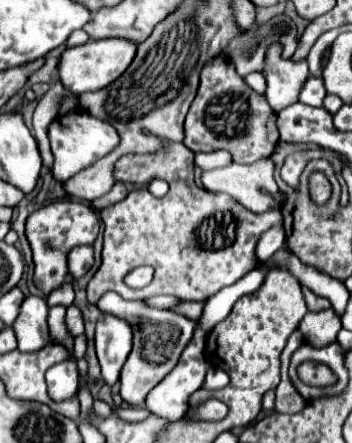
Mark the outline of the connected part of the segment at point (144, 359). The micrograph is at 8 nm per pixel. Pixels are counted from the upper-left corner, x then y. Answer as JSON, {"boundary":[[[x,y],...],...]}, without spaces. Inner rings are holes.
{"boundary":[[[107,291],[97,301],[97,307],[103,313],[113,313],[117,317],[125,317],[129,325],[133,325],[133,351],[127,357],[123,371],[121,371],[121,397],[125,403],[133,407],[145,405],[147,393],[177,365],[183,349],[187,347],[189,339],[193,337],[197,321],[191,321],[187,317],[175,315],[167,309],[153,309],[147,307],[143,301],[125,301],[113,291]],[[155,357],[165,357],[161,363],[155,361]]]}

